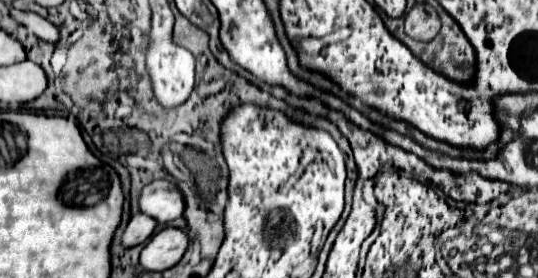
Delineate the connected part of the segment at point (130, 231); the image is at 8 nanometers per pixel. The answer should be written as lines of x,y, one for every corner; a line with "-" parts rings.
137,213
135,217
131,217
131,221
127,225
127,229
125,229
123,237
121,237
121,245
125,249
141,245
155,233
155,229
157,229
157,221
155,219
147,217
143,213

